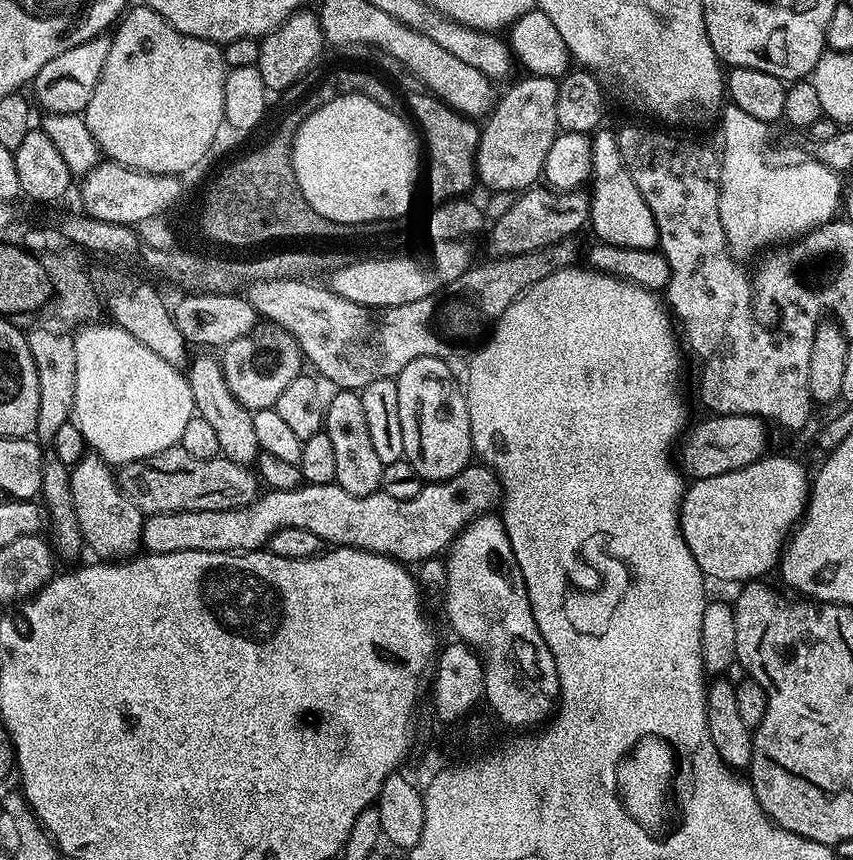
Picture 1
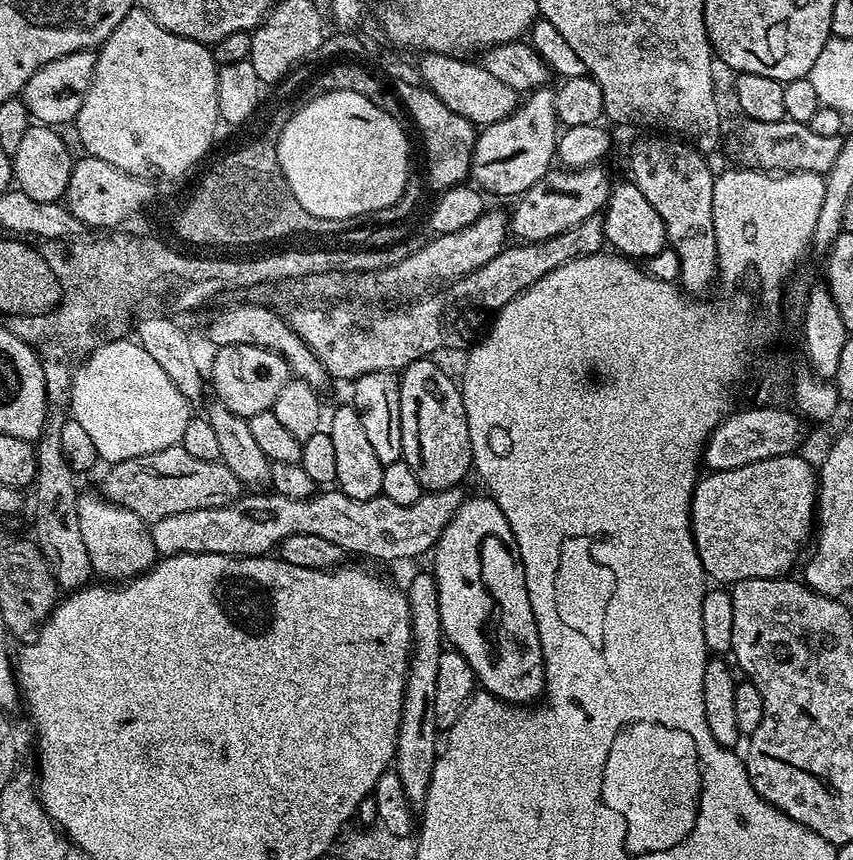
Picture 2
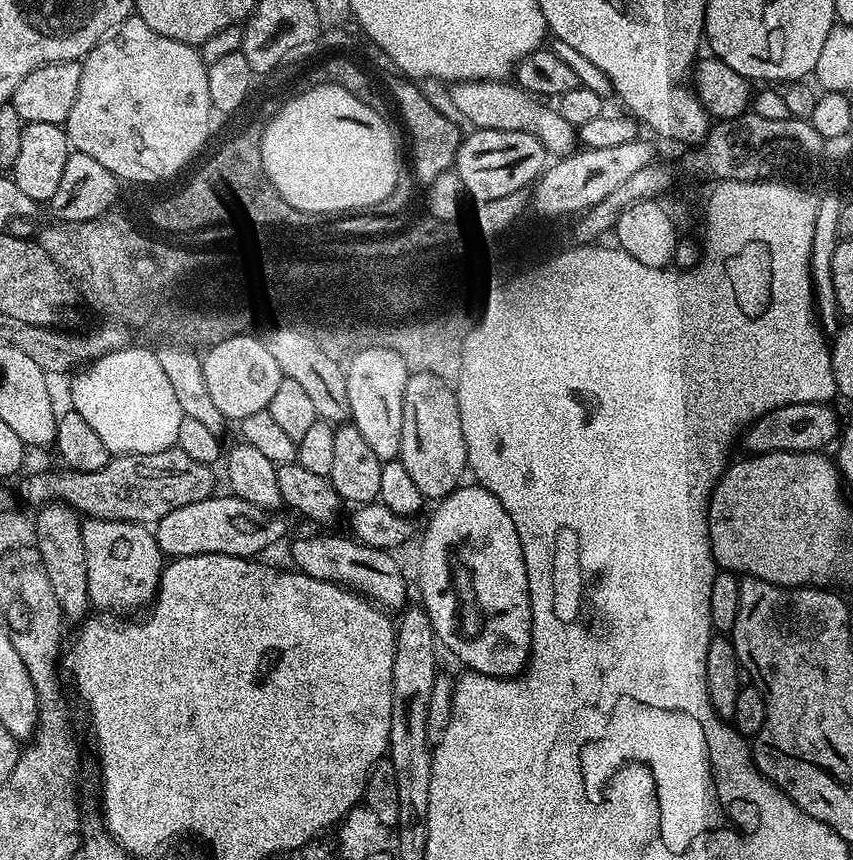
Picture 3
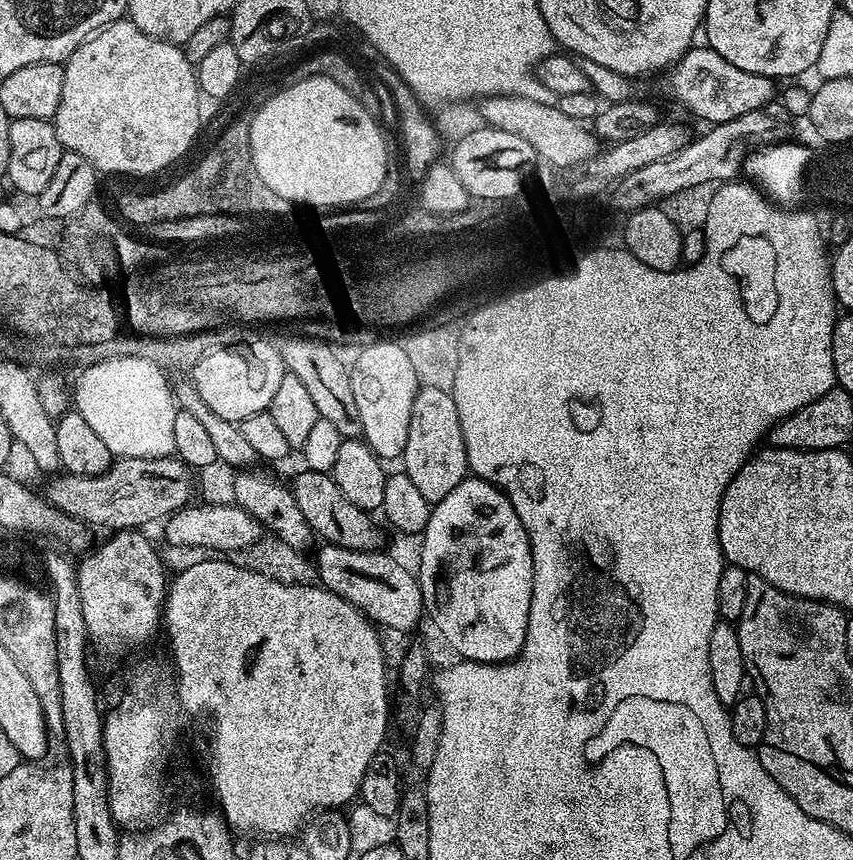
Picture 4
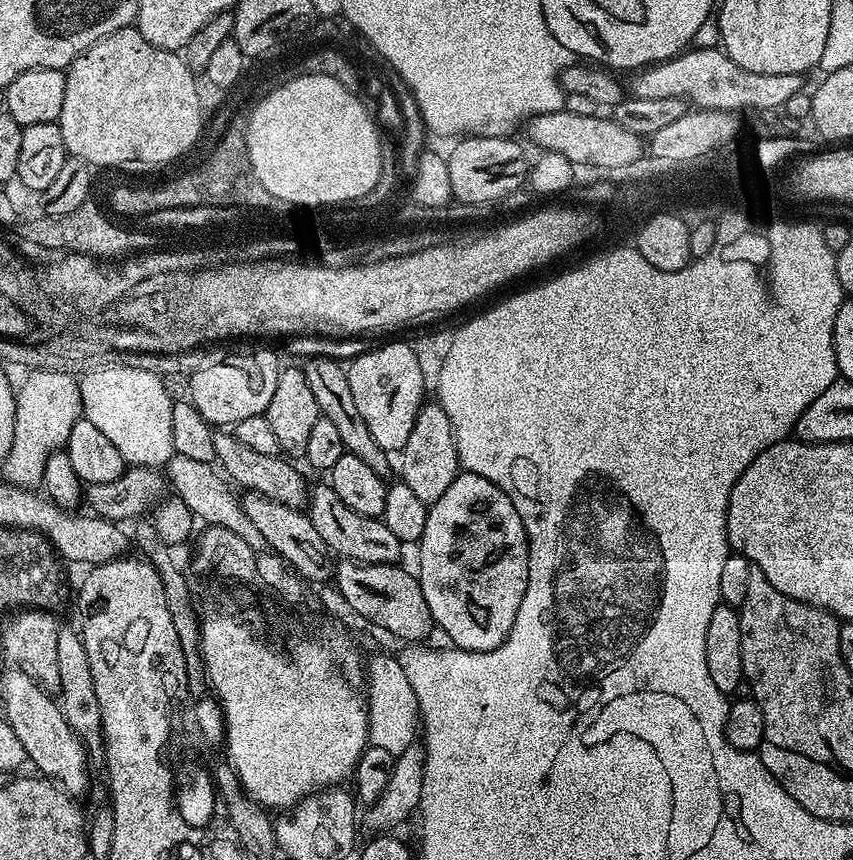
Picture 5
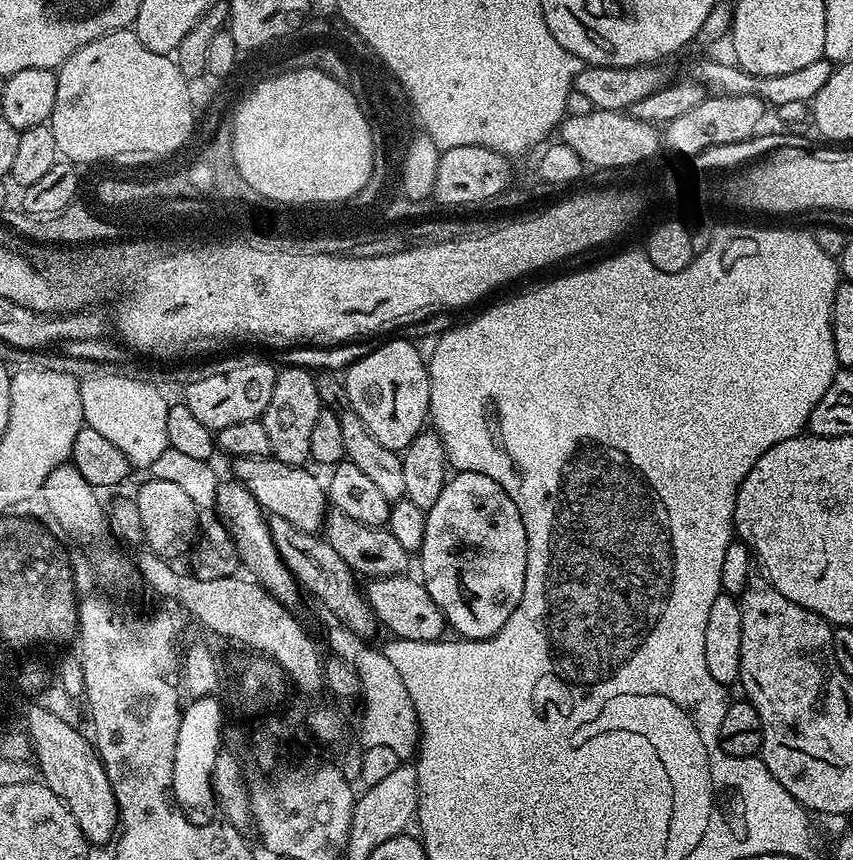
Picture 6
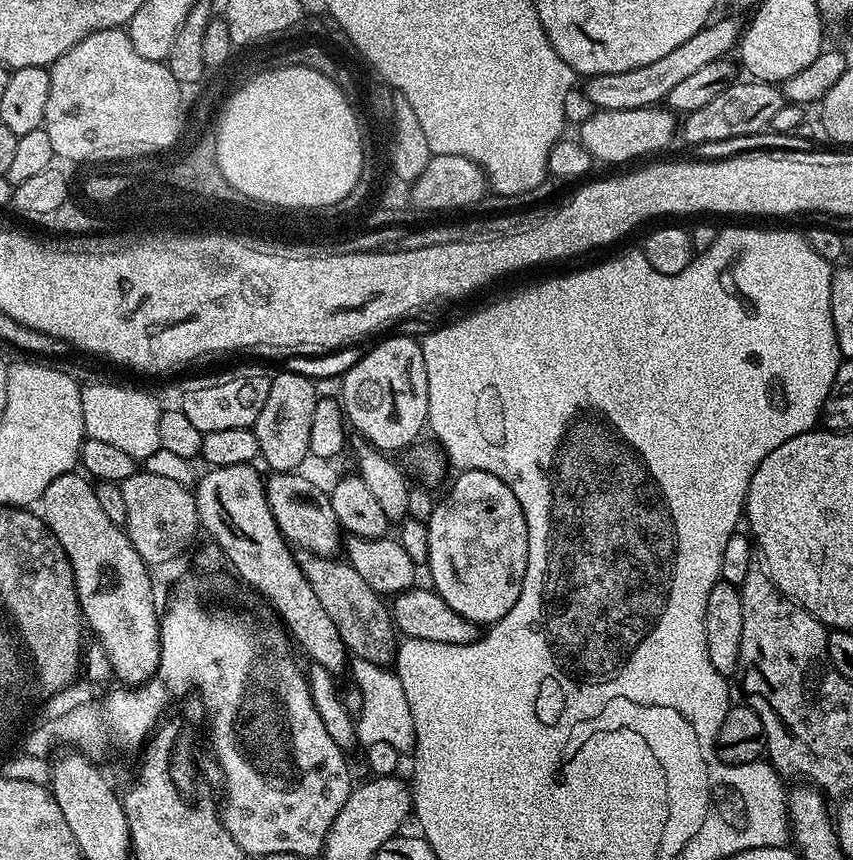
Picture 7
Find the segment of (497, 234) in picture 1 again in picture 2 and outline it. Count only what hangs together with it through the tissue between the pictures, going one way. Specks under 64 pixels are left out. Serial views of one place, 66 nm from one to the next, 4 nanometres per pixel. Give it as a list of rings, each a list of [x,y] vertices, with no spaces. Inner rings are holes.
[[[589,166],[571,170],[549,170],[545,176],[538,178],[534,186],[530,186],[515,201],[516,209],[510,216],[510,232],[520,242],[542,242],[546,238],[554,238],[554,234],[562,234],[562,230],[570,230],[570,226],[578,226],[586,218],[603,213],[608,203],[610,179],[604,166]]]

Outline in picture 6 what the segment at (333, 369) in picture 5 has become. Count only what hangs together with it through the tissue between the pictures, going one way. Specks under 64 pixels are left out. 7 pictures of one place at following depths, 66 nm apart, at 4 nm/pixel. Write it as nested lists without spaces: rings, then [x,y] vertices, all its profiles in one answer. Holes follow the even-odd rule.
[[[321,375],[317,379],[316,385],[318,386],[321,405],[338,418],[338,423],[342,429],[344,460],[349,464],[358,466],[358,470],[365,472],[378,486],[378,491],[381,494],[386,494],[389,502],[405,499],[405,475],[403,474],[401,453],[382,446],[382,442],[378,442],[378,438],[374,438],[374,434],[370,434],[370,430],[366,430],[366,422],[362,422],[362,418],[358,418],[358,414],[350,406],[343,383],[337,377],[335,380],[332,376],[335,375]]]

